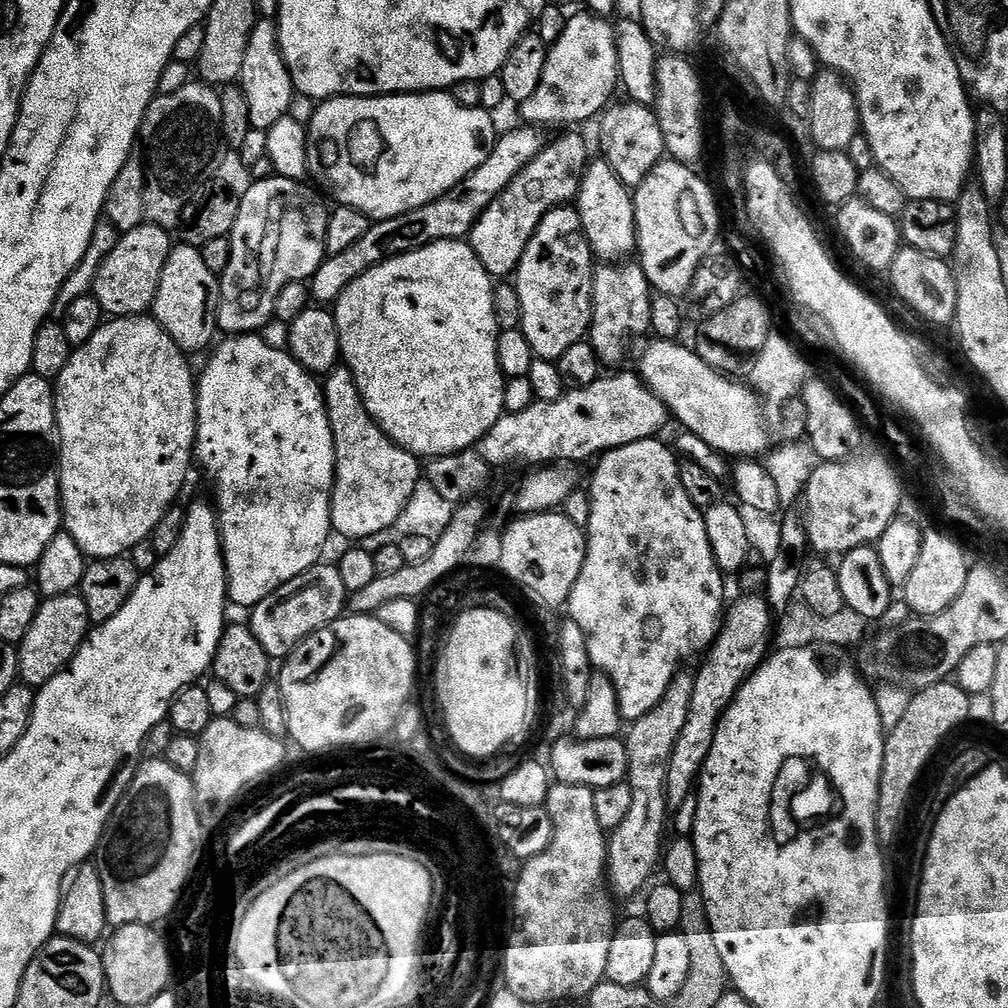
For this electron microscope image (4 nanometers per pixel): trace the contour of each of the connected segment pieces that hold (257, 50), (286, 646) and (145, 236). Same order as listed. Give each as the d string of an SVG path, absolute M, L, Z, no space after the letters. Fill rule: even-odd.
M264 18L257 19L246 46L246 59L242 62L239 87L249 103L249 122L253 129L267 133L280 119L289 115L294 99L292 79L280 49L280 33L277 25Z
M325 562L317 563L311 572L304 572L296 580L284 584L278 591L271 592L265 600L251 609L250 627L254 638L269 658L287 658L307 636L322 630L327 624L345 615L350 594L342 586L339 567L332 568Z
M142 224L117 239L92 284L92 292L105 317L140 318L151 309L156 300L162 270L166 266L166 258L174 247L174 241L168 236L171 235L167 228L160 228L156 224Z

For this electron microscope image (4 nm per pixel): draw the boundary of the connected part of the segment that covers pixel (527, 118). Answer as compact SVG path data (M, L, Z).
M583 14L573 15L564 25L562 38L558 38L556 44L548 49L546 58L546 70L542 70L542 82L538 82L538 90L534 95L526 98L526 102L519 105L518 112L525 125L541 126L545 124L548 128L564 128L569 126L580 126L587 120L595 121L613 103L612 95L620 84L620 63L618 62L618 46L616 45L617 29L608 25L609 21L600 16Z

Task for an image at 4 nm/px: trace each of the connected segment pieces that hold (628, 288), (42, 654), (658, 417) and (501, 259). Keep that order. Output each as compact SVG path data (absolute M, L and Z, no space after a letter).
M624 262L619 266L600 267L595 269L592 282L590 343L592 349L596 351L601 365L605 369L616 370L627 365L624 363L628 360L628 340L636 340L639 336L648 336L652 331L651 306L654 292L639 263Z
M79 594L59 596L53 600L45 599L40 605L26 638L18 646L19 679L33 690L43 688L72 663L89 631L90 621L86 602Z
M622 370L615 374L601 376L583 389L571 389L554 401L537 401L521 413L505 413L490 428L476 446L480 457L491 467L498 470L520 461L530 466L549 464L578 464L593 457L599 457L612 448L621 448L636 441L651 439L660 434L670 413L662 401L644 384L635 373Z
M572 130L561 140L545 145L531 162L490 202L490 206L480 215L478 222L472 227L470 243L474 254L482 262L482 266L493 278L508 278L515 273L518 262L522 262L522 254L526 254L526 246L530 246L530 238L534 238L534 230L538 230L538 222L550 214L550 210L571 205L580 192L580 183L584 172L588 169L590 155L579 131Z

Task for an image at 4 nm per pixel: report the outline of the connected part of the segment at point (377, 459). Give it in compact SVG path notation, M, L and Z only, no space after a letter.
M338 366L329 372L323 381L322 391L336 451L336 478L332 485L332 531L337 537L340 535L352 540L348 542L364 542L367 536L376 536L395 525L414 494L415 484L422 477L422 464L417 457L393 444L370 418L348 367Z

